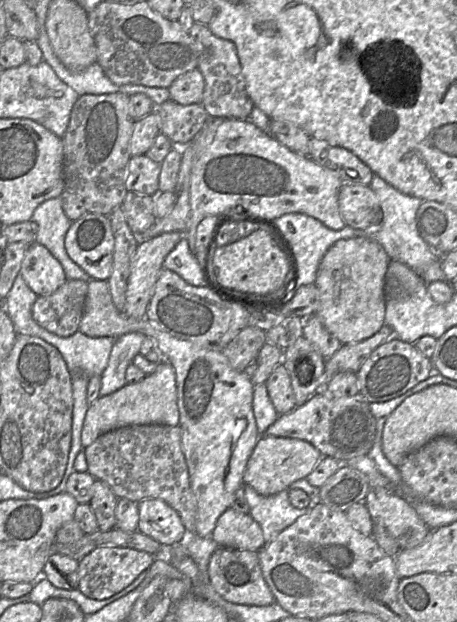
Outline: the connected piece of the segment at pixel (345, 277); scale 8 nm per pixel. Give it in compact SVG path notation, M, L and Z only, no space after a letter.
M365 236L340 239L323 256L314 282L320 296L315 315L342 345L361 342L385 324L385 282L390 261L379 243Z

